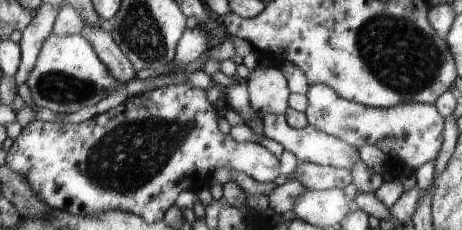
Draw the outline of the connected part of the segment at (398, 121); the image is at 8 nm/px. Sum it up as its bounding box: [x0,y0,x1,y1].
[305,83,445,177]

